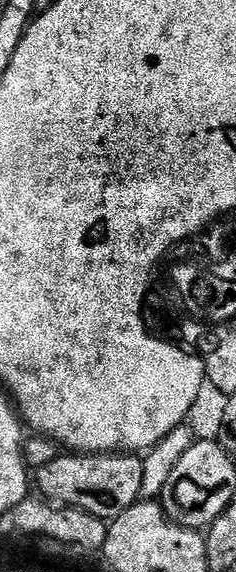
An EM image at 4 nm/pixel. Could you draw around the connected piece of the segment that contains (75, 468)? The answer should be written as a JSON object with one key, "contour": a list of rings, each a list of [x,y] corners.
{"contour":[[[93,452],[90,454],[61,454],[37,470],[38,495],[42,499],[65,508],[76,508],[98,520],[116,520],[129,506],[140,503],[143,491],[143,462],[138,455],[121,452]]]}

